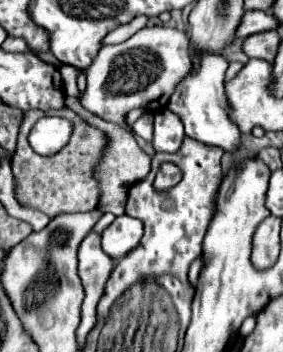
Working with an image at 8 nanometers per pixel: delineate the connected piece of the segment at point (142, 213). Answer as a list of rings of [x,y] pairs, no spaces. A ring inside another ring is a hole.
[[[186,137],[182,147],[176,153],[156,153],[152,157],[152,171],[146,179],[134,183],[128,191],[128,203],[126,213],[130,217],[136,217],[144,223],[144,237],[140,245],[130,251],[130,255],[122,257],[106,283],[104,295],[98,303],[98,321],[104,323],[110,315],[112,303],[134,283],[144,279],[154,279],[158,285],[162,285],[168,295],[174,301],[174,307],[178,309],[182,329],[180,333],[186,333],[190,319],[192,319],[192,301],[196,289],[188,281],[188,267],[190,263],[202,253],[202,239],[206,235],[206,229],[210,221],[214,219],[216,209],[216,197],[222,181],[221,168],[222,149],[204,145],[200,141],[194,141]],[[162,163],[174,163],[182,171],[182,181],[170,187],[168,191],[156,191],[154,189],[154,177]]]

